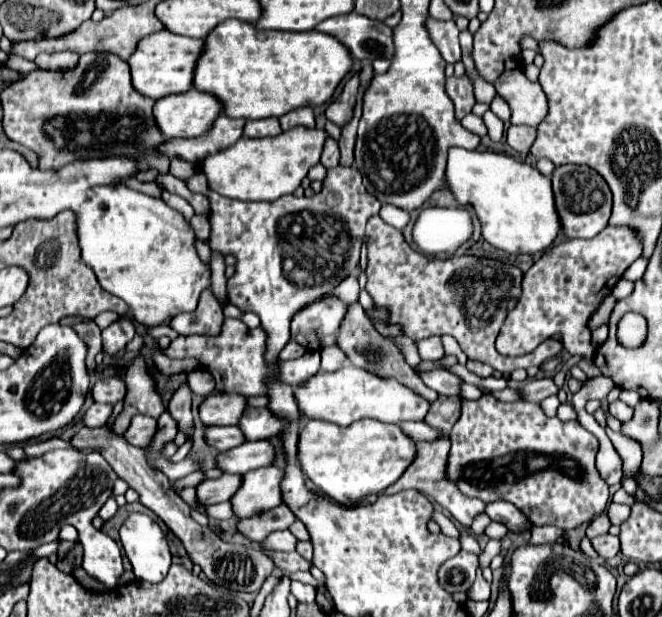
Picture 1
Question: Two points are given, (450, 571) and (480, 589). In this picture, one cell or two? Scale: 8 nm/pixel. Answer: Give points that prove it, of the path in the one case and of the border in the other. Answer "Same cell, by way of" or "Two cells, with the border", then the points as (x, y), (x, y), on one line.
Two cells, with the border (468, 593), (469, 588), (471, 588), (471, 586), (475, 583), (477, 569), (479, 567)

